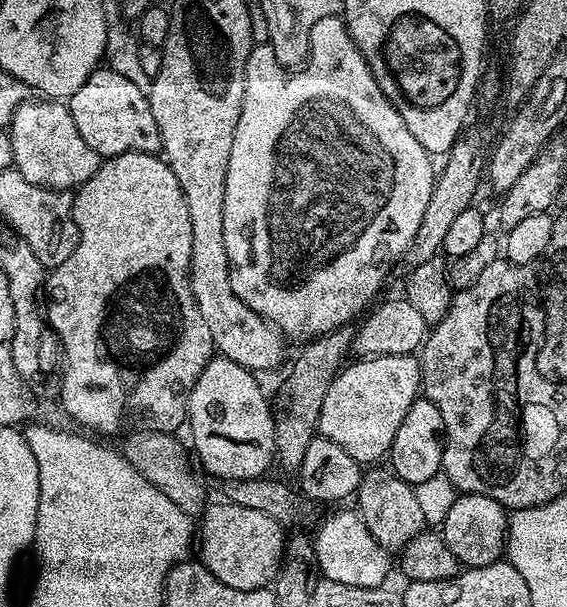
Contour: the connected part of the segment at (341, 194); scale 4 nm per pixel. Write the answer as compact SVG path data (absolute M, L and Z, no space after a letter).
M341 16L319 18L319 22L315 22L308 61L296 70L281 67L268 42L254 44L245 67L243 110L235 126L231 162L227 162L227 182L223 190L223 246L227 248L231 290L235 290L235 294L239 294L251 310L276 325L290 341L301 342L306 338L322 336L324 332L356 321L378 299L377 291L384 286L389 267L408 253L409 244L419 230L419 222L423 222L423 210L427 210L427 202L431 202L435 179L435 164L433 168L429 160L432 160L430 152L419 146L415 134L411 134L403 118L399 118L399 110L395 110L383 90L379 90L379 82L375 82L363 54L349 37Z

